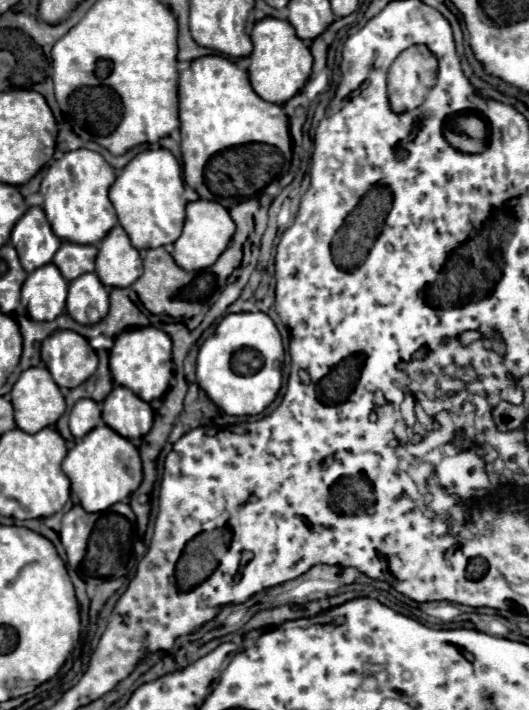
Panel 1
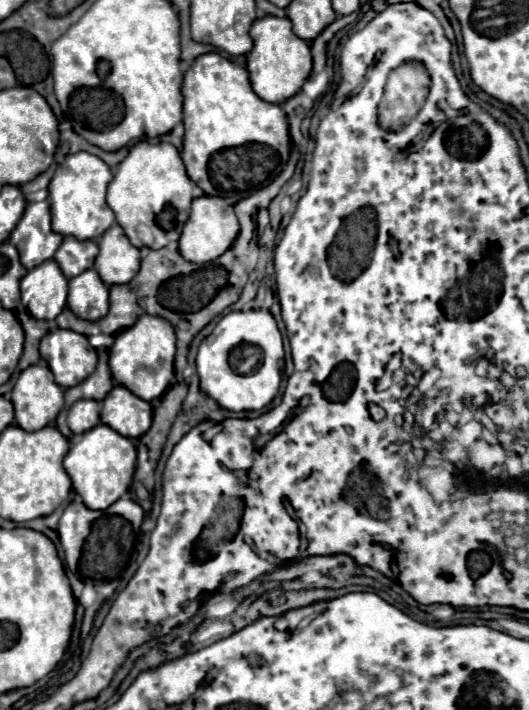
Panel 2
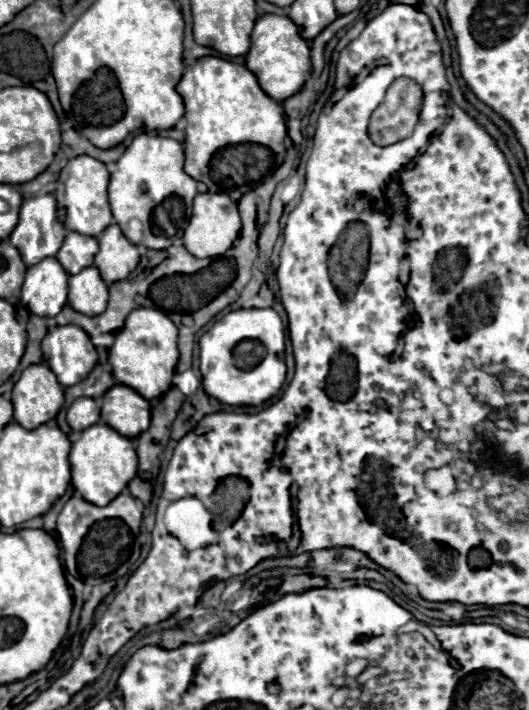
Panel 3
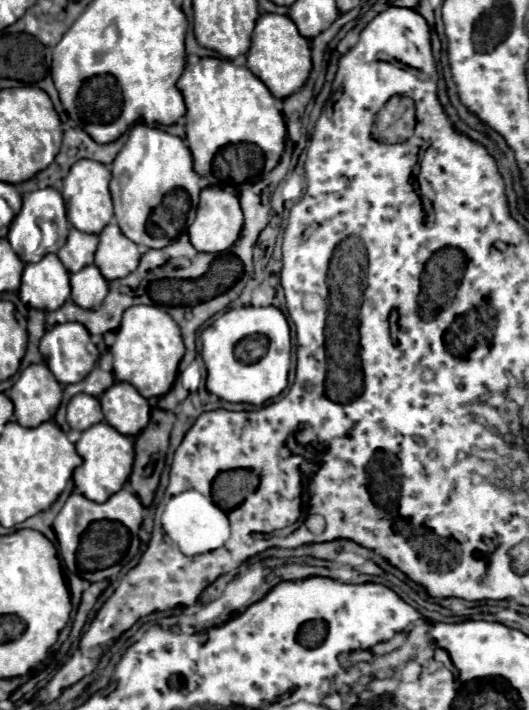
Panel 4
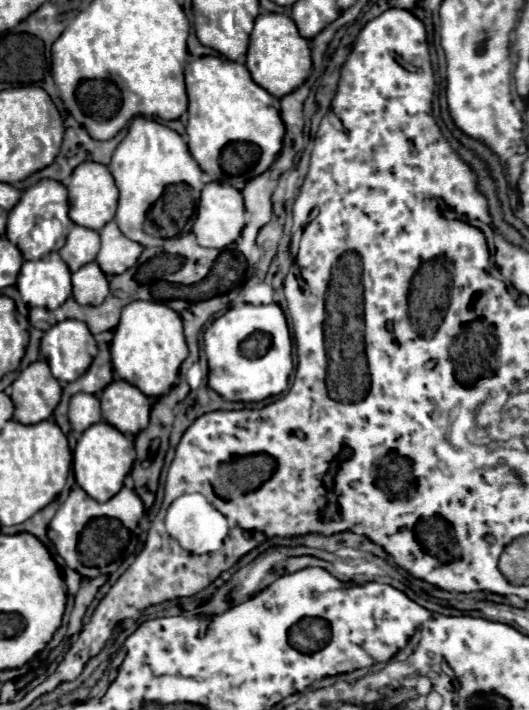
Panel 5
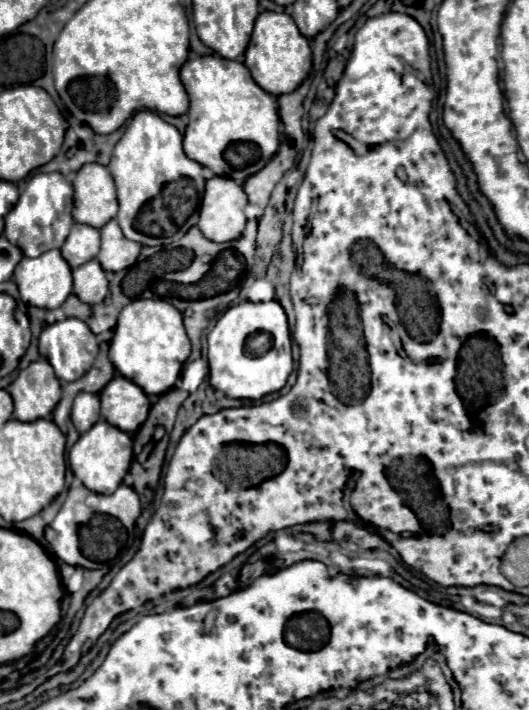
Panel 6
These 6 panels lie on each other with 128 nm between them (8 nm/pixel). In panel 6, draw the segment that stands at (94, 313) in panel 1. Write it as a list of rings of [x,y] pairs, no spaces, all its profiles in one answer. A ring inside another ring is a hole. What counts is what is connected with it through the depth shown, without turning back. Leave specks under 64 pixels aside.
[[[90,260],[74,270],[74,294],[86,304],[98,304],[106,298],[108,280],[98,260]]]

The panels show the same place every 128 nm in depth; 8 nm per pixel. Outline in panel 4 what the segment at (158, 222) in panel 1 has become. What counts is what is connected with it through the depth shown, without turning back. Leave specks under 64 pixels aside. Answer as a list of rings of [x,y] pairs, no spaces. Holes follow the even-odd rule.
[[[136,124],[128,134],[128,142],[124,144],[120,154],[112,162],[110,194],[112,194],[112,202],[114,202],[116,222],[118,222],[120,230],[132,242],[148,246],[148,248],[164,248],[170,244],[169,239],[153,237],[146,231],[148,216],[150,216],[152,208],[156,208],[162,202],[166,192],[170,192],[174,188],[182,188],[192,198],[192,210],[186,218],[187,223],[192,224],[199,203],[199,194],[209,184],[207,178],[198,176],[192,170],[192,154],[184,140],[180,140],[178,136],[172,136],[164,130],[150,128],[146,124]]]

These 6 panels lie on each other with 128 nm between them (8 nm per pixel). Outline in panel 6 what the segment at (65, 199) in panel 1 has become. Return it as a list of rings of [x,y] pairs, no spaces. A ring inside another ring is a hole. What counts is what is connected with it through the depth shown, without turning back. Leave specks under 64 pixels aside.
[[[84,164],[72,182],[74,186],[74,210],[72,216],[80,224],[102,228],[118,214],[116,186],[106,166]]]

